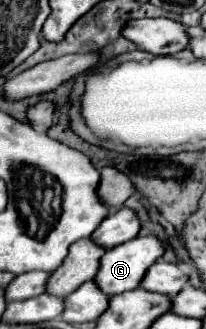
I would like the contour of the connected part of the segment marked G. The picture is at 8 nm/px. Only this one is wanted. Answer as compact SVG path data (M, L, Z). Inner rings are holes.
M140 235L112 247L100 259L100 273L94 281L102 293L120 295L140 285L148 267L164 253L164 245L154 235Z

